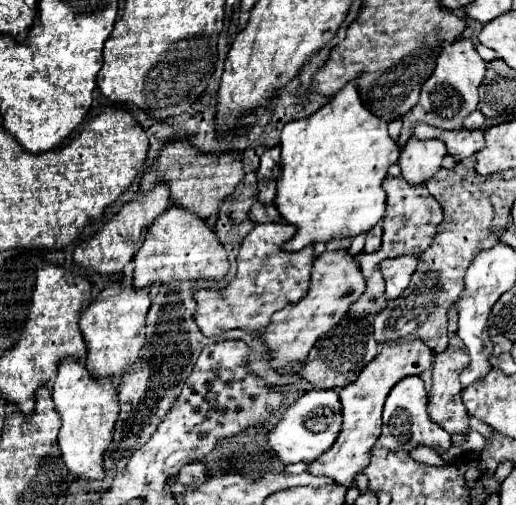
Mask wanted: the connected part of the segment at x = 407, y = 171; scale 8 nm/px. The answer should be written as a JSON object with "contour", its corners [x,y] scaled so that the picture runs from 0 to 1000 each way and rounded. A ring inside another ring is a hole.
{"contour":[[[795,275],[771,315],[779,350],[795,366],[818,366],[857,335],[857,315],[864,311],[864,287],[849,275]]]}

